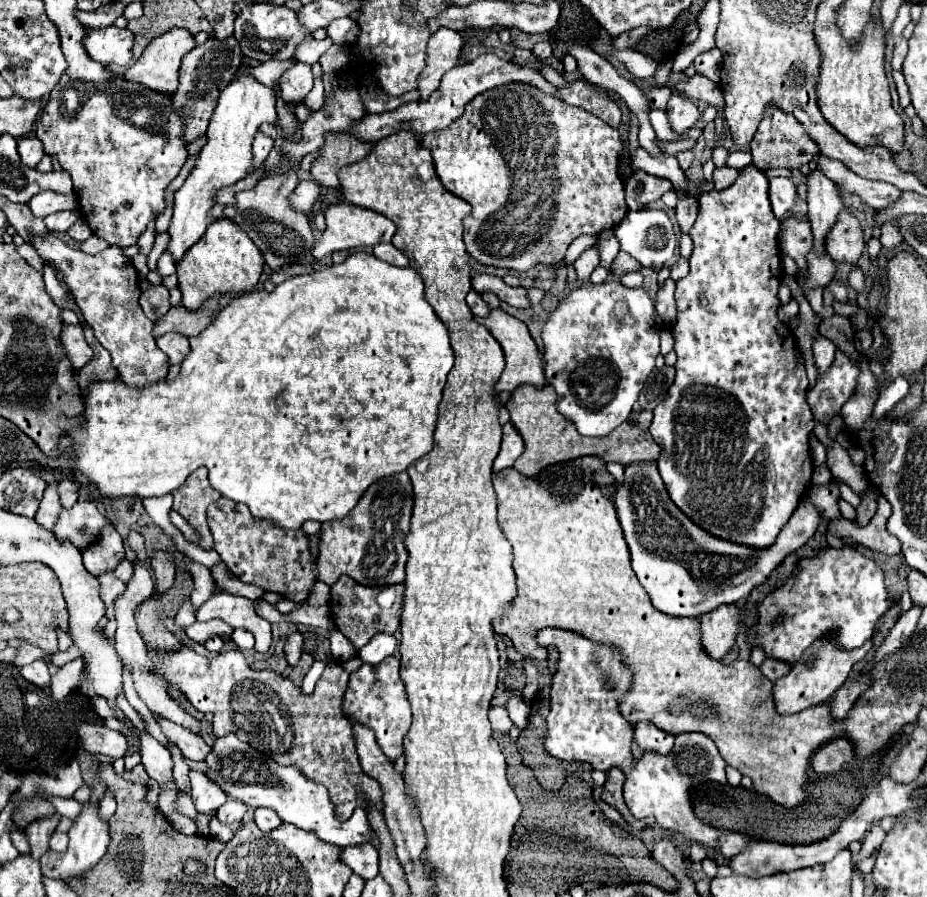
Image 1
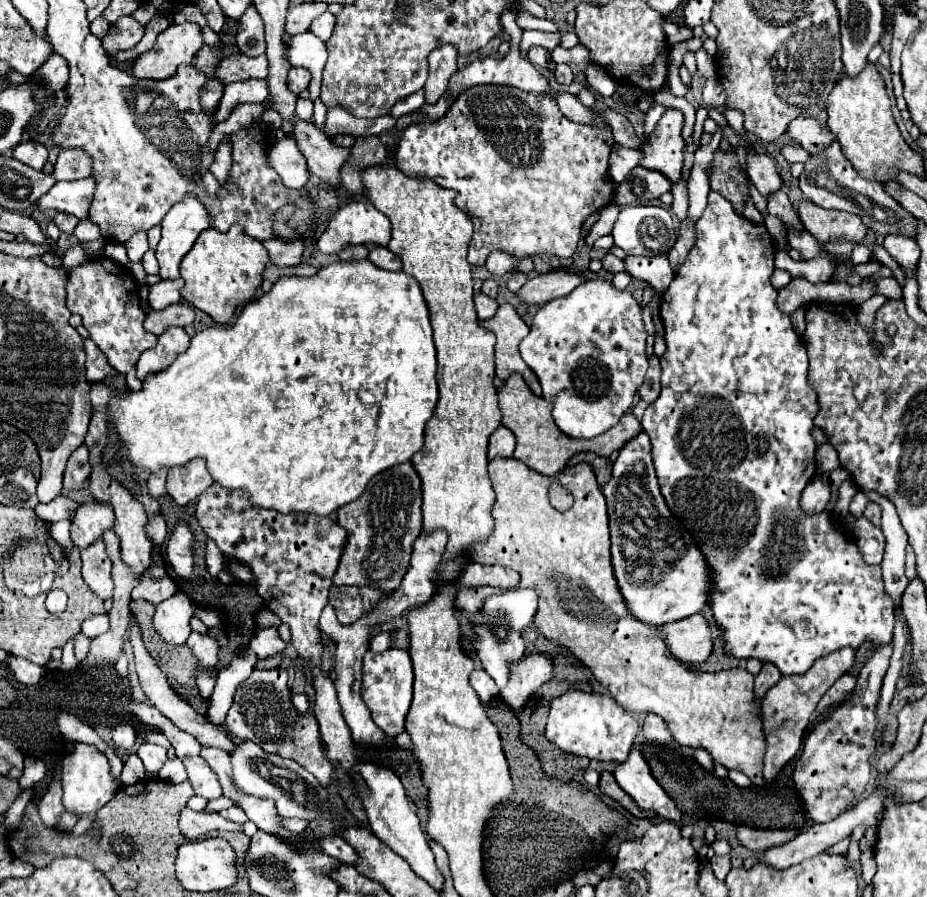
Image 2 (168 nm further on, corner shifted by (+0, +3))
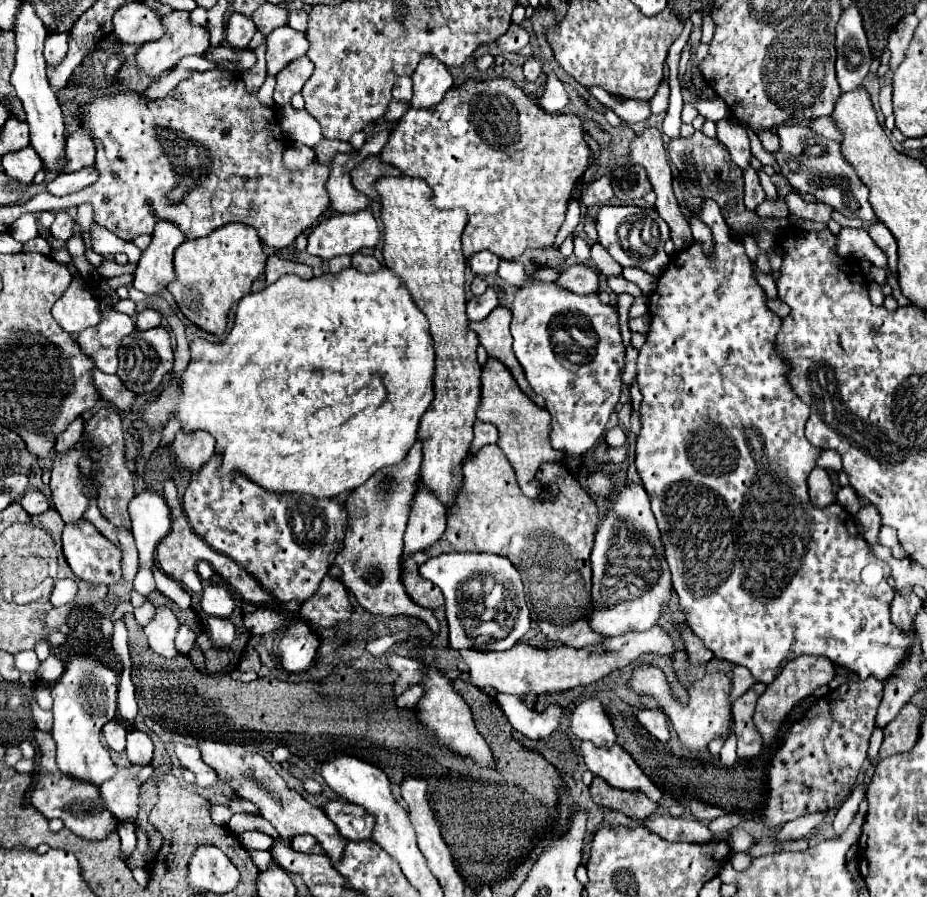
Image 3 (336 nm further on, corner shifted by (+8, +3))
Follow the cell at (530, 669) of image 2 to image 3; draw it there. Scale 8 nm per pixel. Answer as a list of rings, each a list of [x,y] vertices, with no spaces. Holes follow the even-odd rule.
[[[650,627],[648,631],[634,631],[634,633],[624,633],[618,637],[610,637],[602,645],[592,645],[592,647],[552,647],[552,649],[542,649],[542,647],[532,647],[526,643],[518,643],[508,651],[474,651],[474,649],[462,649],[460,655],[464,657],[470,673],[470,683],[476,687],[486,687],[492,685],[500,693],[516,695],[520,701],[528,693],[540,695],[540,693],[550,693],[550,691],[566,691],[578,685],[588,685],[594,683],[606,675],[610,675],[616,669],[626,667],[634,659],[638,659],[644,653],[656,653],[656,655],[674,655],[676,647],[672,643],[672,637],[664,627]]]

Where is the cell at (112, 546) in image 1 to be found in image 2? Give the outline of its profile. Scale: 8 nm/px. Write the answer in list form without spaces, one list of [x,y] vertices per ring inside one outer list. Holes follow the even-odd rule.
[[[92,499],[78,505],[76,515],[72,517],[70,537],[80,549],[84,549],[92,545],[96,539],[100,539],[106,529],[112,529],[112,525],[114,525],[114,511],[110,503]]]

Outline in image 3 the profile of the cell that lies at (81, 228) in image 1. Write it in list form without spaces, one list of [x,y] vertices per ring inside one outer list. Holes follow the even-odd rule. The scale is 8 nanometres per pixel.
[[[98,223],[90,225],[90,243],[92,243],[92,251],[98,255],[116,255],[116,253],[126,253],[128,261],[138,265],[142,251],[132,243],[132,241],[124,241],[120,237],[116,237],[114,233],[110,233],[108,229],[100,227]]]

